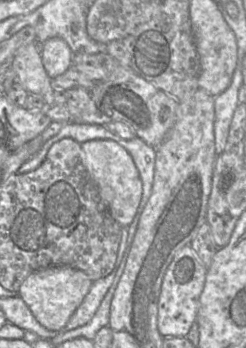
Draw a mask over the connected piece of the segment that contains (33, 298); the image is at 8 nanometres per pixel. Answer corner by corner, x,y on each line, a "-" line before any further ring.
50,266
31,273
17,295
26,303
36,320
46,329
62,329
88,293
92,280
83,271
70,266

